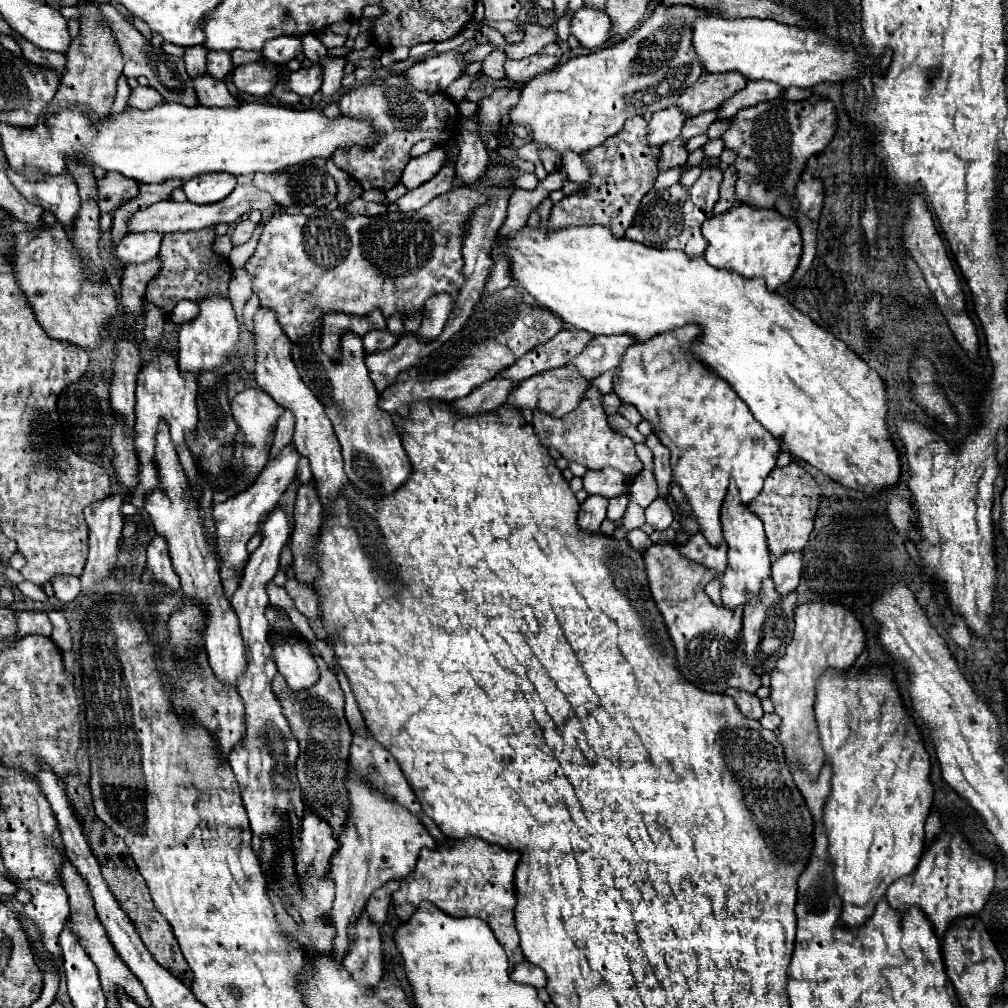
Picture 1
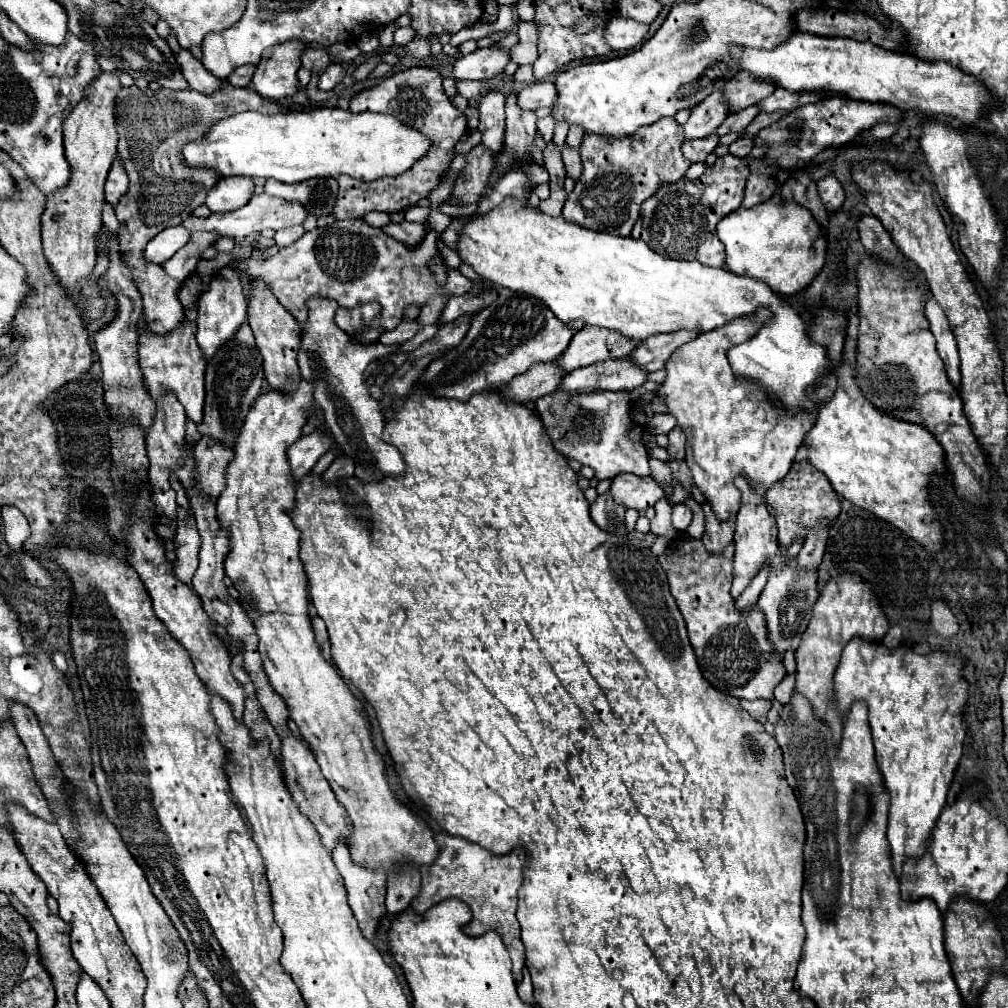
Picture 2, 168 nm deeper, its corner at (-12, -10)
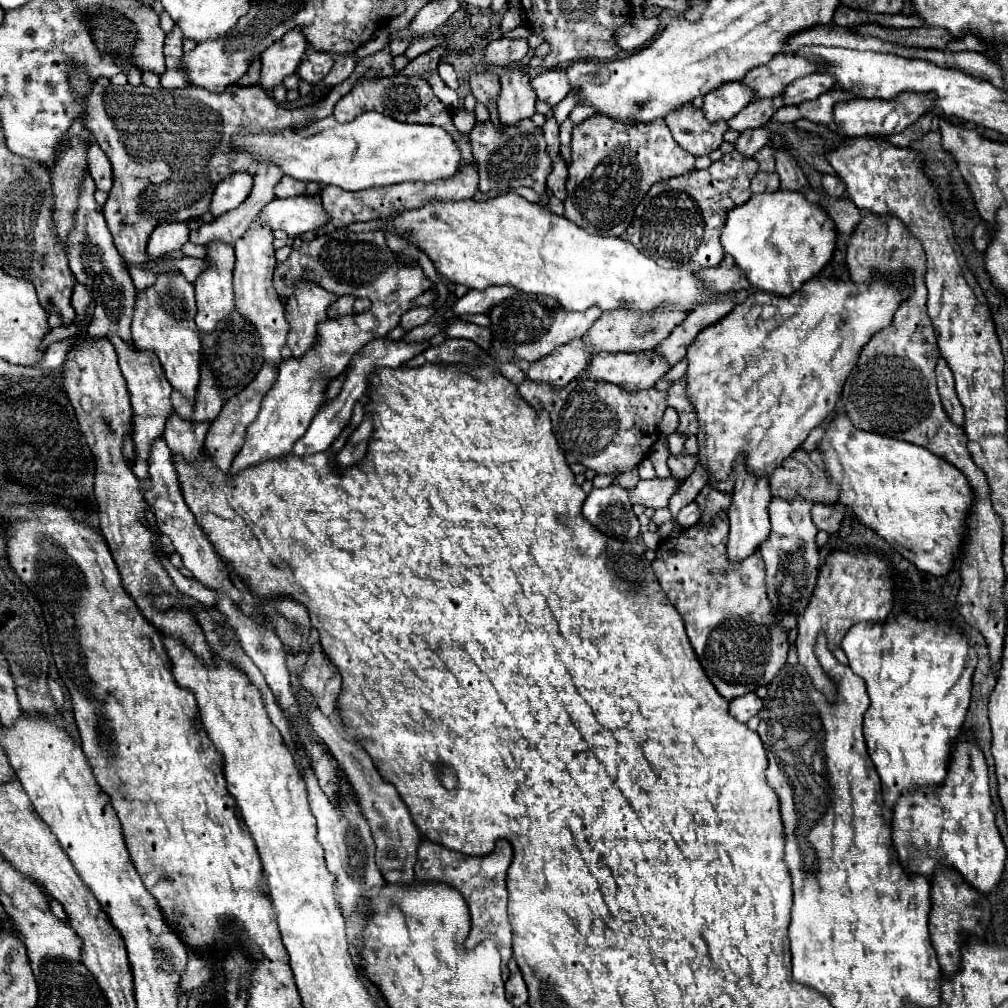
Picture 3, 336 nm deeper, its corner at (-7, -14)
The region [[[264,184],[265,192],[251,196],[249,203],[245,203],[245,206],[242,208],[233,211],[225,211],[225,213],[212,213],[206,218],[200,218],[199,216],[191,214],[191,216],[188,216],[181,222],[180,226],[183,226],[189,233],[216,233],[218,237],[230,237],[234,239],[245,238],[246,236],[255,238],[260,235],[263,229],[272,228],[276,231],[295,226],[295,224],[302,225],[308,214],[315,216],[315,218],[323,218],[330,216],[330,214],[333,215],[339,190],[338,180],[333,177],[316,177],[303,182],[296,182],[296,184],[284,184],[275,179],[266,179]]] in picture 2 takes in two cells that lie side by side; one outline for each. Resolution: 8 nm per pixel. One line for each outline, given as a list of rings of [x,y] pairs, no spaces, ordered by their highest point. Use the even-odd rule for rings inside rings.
[[[316,177],[296,184],[266,179],[264,184],[265,193],[292,203],[297,202],[315,218],[333,215],[339,190],[338,180],[333,177]]]
[[[263,192],[251,196],[249,203],[238,210],[225,211],[225,213],[212,213],[210,216],[199,217],[191,214],[181,222],[189,233],[216,233],[218,237],[230,237],[241,239],[247,237],[255,238],[260,235],[263,229],[279,230],[290,226],[302,225],[308,216],[305,209],[298,205],[297,202],[289,202],[283,198],[273,197]]]

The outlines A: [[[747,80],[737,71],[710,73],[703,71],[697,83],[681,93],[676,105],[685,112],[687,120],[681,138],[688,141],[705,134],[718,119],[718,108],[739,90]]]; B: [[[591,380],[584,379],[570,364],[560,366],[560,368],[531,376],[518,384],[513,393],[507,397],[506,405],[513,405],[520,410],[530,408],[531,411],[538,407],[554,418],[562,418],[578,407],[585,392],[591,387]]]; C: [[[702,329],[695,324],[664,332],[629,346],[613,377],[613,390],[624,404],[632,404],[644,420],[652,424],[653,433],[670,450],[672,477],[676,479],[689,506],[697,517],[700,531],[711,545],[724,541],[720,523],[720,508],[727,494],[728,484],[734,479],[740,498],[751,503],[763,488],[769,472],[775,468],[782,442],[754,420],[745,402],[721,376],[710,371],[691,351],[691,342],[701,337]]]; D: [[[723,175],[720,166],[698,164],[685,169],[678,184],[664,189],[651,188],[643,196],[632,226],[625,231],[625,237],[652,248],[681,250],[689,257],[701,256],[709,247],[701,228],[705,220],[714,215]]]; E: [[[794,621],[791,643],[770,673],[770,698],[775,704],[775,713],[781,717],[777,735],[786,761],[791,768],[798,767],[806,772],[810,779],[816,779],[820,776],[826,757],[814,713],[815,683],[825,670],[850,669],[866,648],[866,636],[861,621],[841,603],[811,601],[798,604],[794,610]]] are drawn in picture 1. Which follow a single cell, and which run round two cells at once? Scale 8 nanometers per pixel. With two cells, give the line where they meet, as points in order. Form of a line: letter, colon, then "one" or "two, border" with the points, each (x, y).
A: two, border (717, 109), (702, 111), (697, 115), (687, 117)
B: one
C: one
D: two, border (703, 165), (698, 178), (689, 187), (679, 183)
E: one

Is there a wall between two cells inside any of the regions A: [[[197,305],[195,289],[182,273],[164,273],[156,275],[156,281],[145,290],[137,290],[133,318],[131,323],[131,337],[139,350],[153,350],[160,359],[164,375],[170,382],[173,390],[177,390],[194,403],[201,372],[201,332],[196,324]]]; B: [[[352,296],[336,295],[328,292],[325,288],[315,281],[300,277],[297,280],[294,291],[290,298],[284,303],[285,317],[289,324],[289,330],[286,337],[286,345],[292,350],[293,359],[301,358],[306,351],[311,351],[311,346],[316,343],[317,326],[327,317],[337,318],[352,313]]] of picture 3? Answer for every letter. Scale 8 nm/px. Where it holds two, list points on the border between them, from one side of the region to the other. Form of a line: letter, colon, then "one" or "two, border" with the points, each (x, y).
A: one
B: two, border (339, 295), (326, 309), (327, 316)

